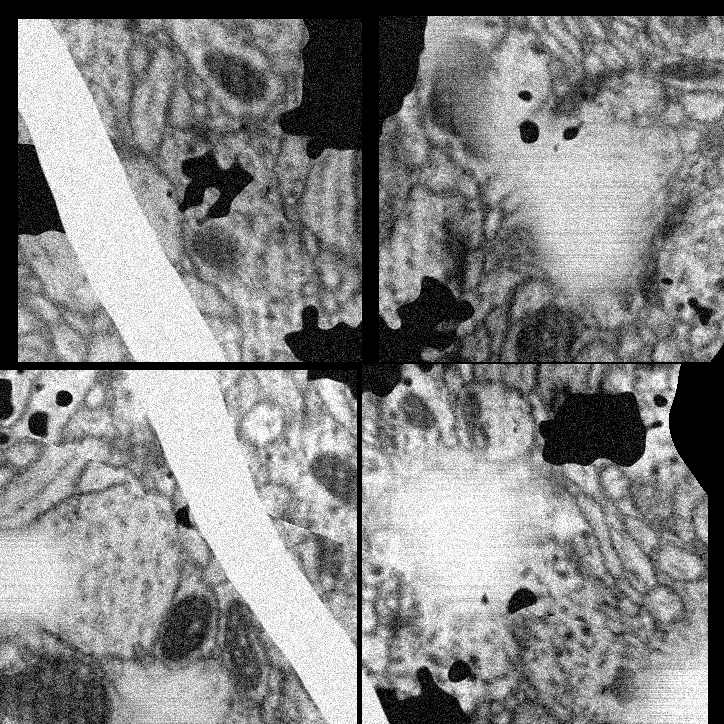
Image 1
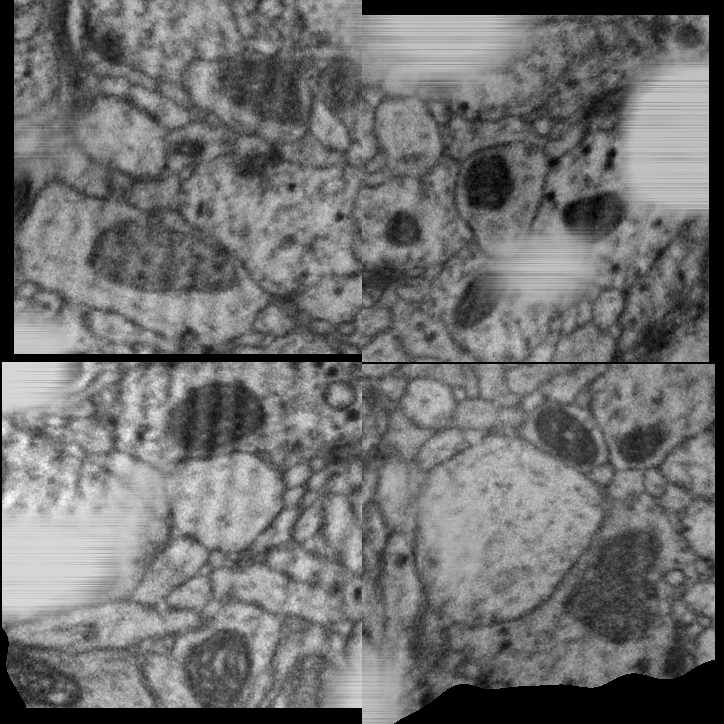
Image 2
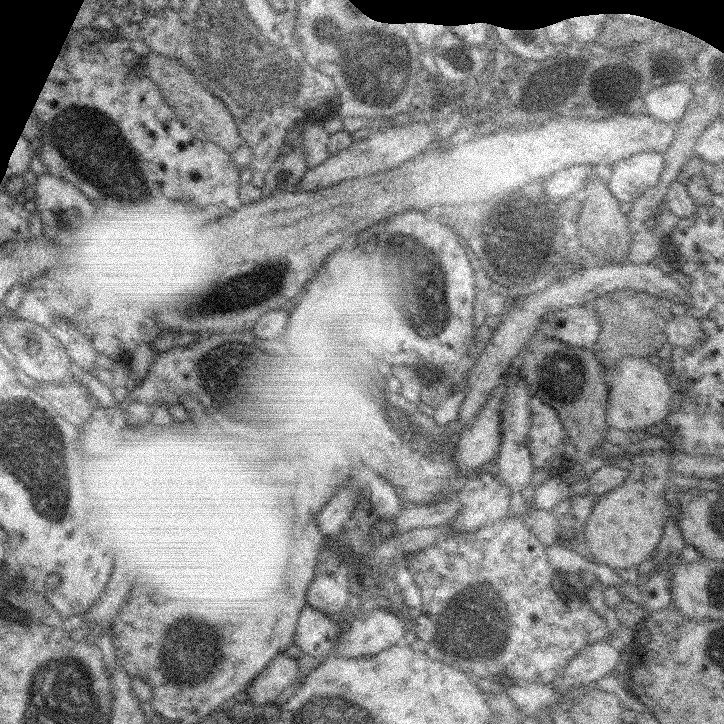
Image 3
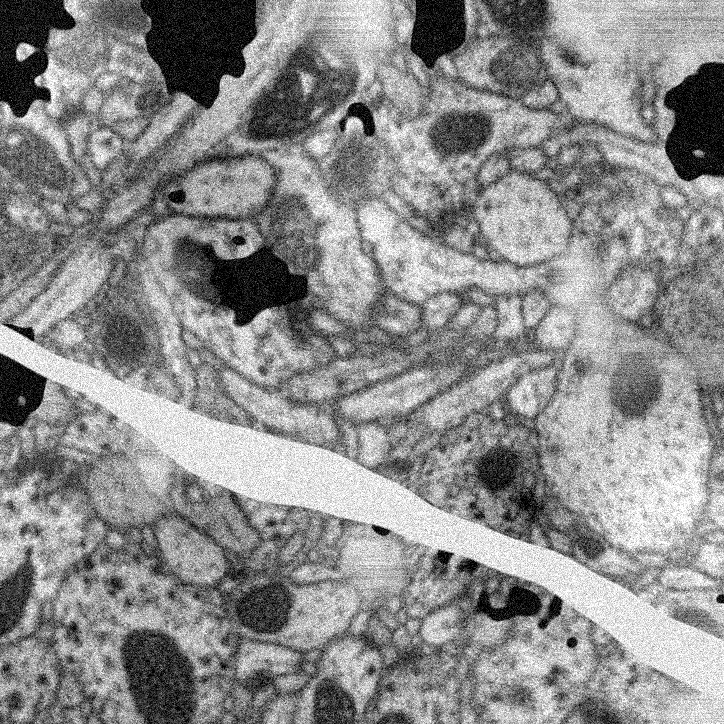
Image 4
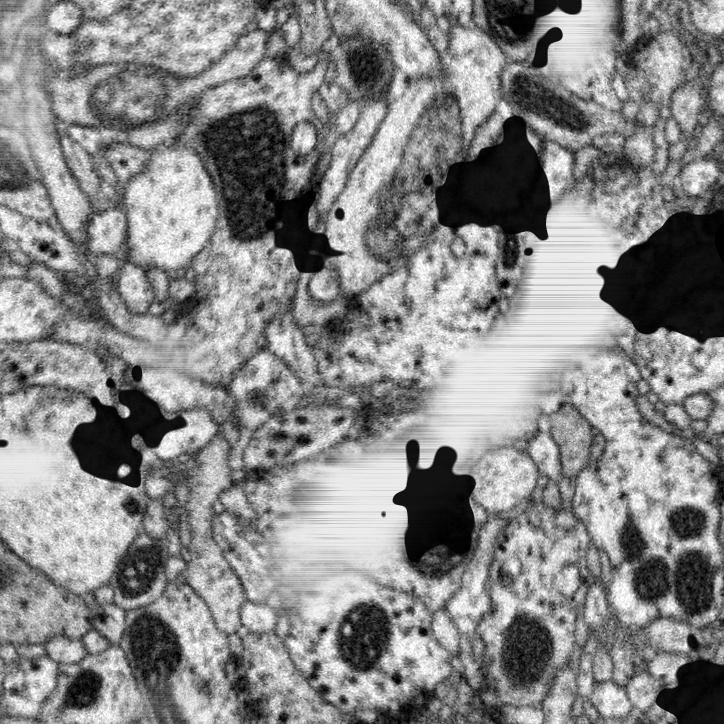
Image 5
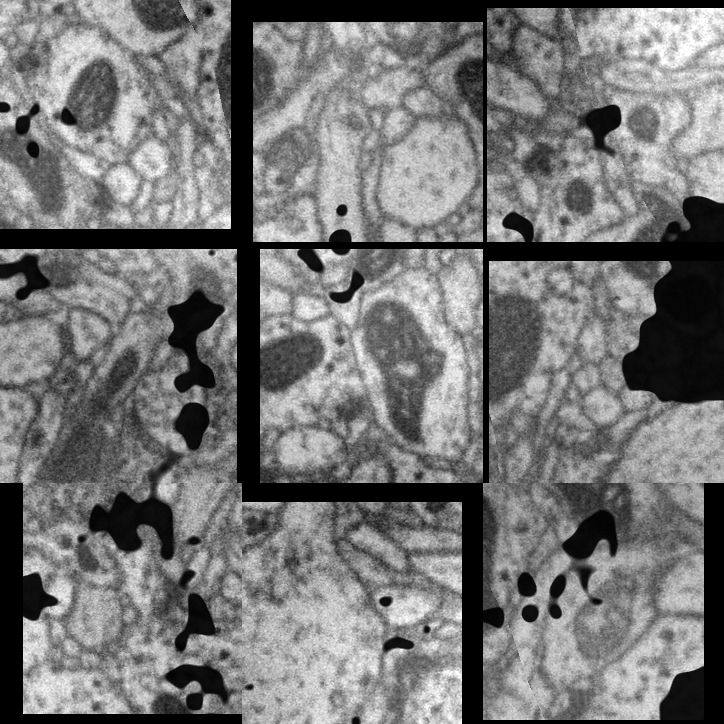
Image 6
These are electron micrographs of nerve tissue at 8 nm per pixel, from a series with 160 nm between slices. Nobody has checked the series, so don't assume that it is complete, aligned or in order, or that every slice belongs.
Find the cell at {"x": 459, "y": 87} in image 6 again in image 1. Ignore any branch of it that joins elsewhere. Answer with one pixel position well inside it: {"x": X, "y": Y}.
{"x": 240, "y": 243}

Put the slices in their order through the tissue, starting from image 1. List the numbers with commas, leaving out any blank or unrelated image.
1, 2, 5, 6, 4, 3

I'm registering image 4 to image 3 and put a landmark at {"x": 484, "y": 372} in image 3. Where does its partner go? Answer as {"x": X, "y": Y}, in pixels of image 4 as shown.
{"x": 266, "y": 377}

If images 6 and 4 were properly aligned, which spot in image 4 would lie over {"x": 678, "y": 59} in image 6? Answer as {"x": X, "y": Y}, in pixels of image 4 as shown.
{"x": 244, "y": 381}

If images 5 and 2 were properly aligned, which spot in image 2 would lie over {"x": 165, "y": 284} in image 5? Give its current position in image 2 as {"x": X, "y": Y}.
{"x": 320, "y": 484}

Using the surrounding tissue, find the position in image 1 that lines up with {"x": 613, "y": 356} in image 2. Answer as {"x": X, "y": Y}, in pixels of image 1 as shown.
{"x": 258, "y": 690}

